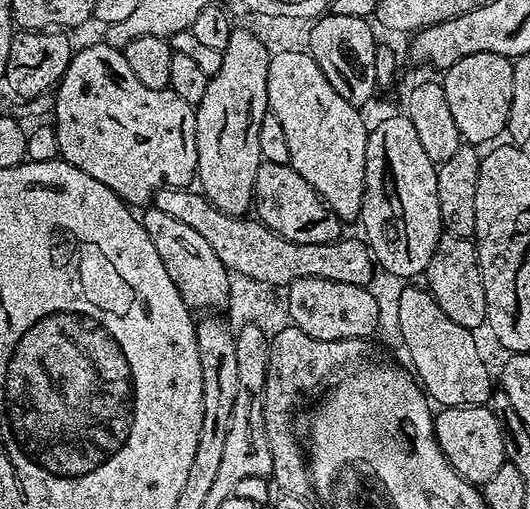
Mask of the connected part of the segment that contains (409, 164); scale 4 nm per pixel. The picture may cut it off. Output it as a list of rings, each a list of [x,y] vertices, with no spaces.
[[[403,113],[393,118],[384,118],[368,132],[366,144],[366,180],[364,181],[364,199],[358,219],[364,225],[363,237],[372,252],[373,259],[388,274],[396,278],[412,280],[415,274],[423,275],[434,256],[434,248],[442,237],[440,213],[438,212],[438,166],[426,156],[422,144],[418,141],[418,131]]]

